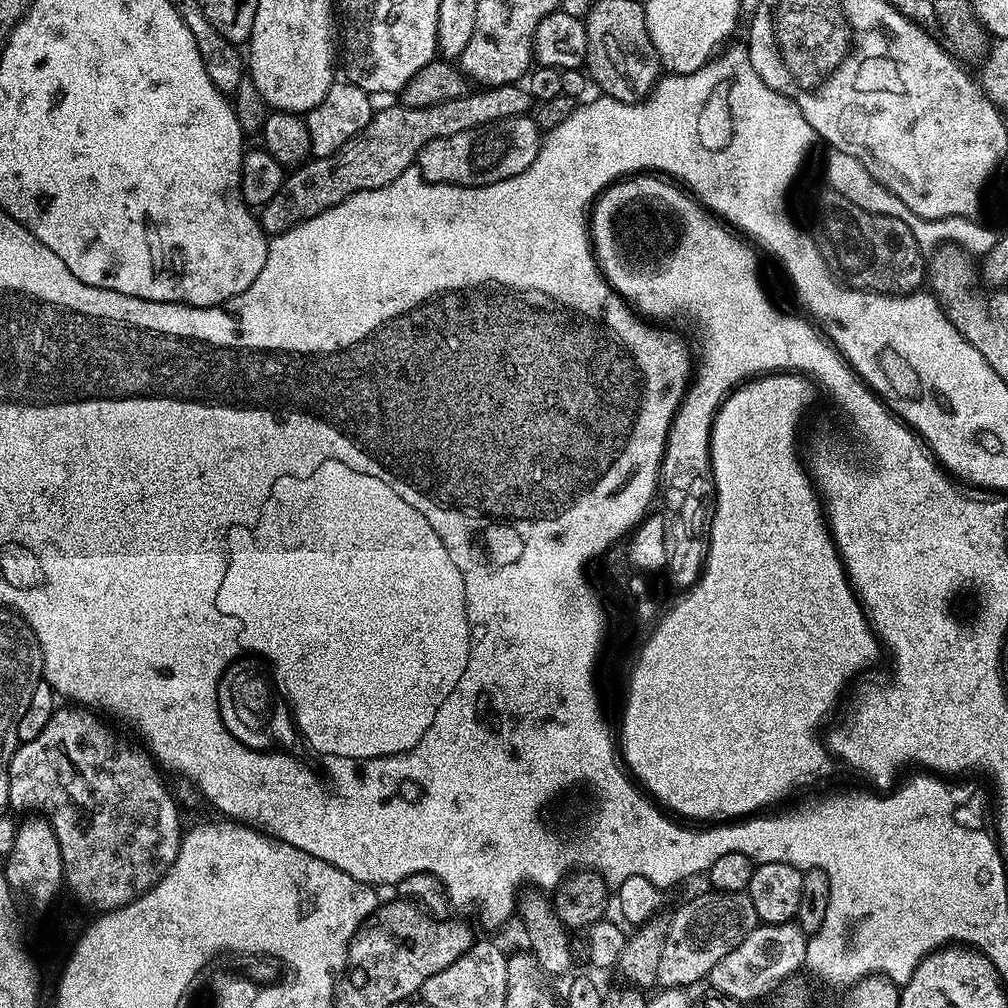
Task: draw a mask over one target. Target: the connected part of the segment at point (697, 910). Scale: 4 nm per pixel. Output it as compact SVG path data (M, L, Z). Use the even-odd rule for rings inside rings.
M707 890L701 896L688 900L668 920L668 933L662 946L662 958L658 961L658 981L666 988L684 988L688 984L703 981L746 938L746 934L753 932L758 926L754 902L750 902L747 891L743 892L718 892Z

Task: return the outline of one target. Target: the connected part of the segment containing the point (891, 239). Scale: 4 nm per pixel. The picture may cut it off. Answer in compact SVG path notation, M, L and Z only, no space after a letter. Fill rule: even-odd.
M825 187L823 191L816 200L816 221L810 227L810 235L829 270L847 287L907 294L925 283L926 256L906 222L886 214L870 214L842 198L833 188Z

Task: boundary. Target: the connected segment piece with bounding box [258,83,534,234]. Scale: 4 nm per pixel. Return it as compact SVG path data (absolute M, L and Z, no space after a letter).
M515 83L472 90L462 98L429 108L395 106L396 108L384 108L381 112L379 109L372 121L354 138L350 138L346 146L329 156L309 159L299 168L289 171L284 177L282 190L278 190L278 194L274 194L274 198L270 198L270 202L259 209L260 226L268 234L290 230L330 210L330 206L340 204L350 194L381 188L394 182L394 178L398 178L402 170L417 163L424 144L438 138L450 138L450 134L462 134L462 130L481 128L495 120L525 115L533 104L532 97L526 94L524 87Z

